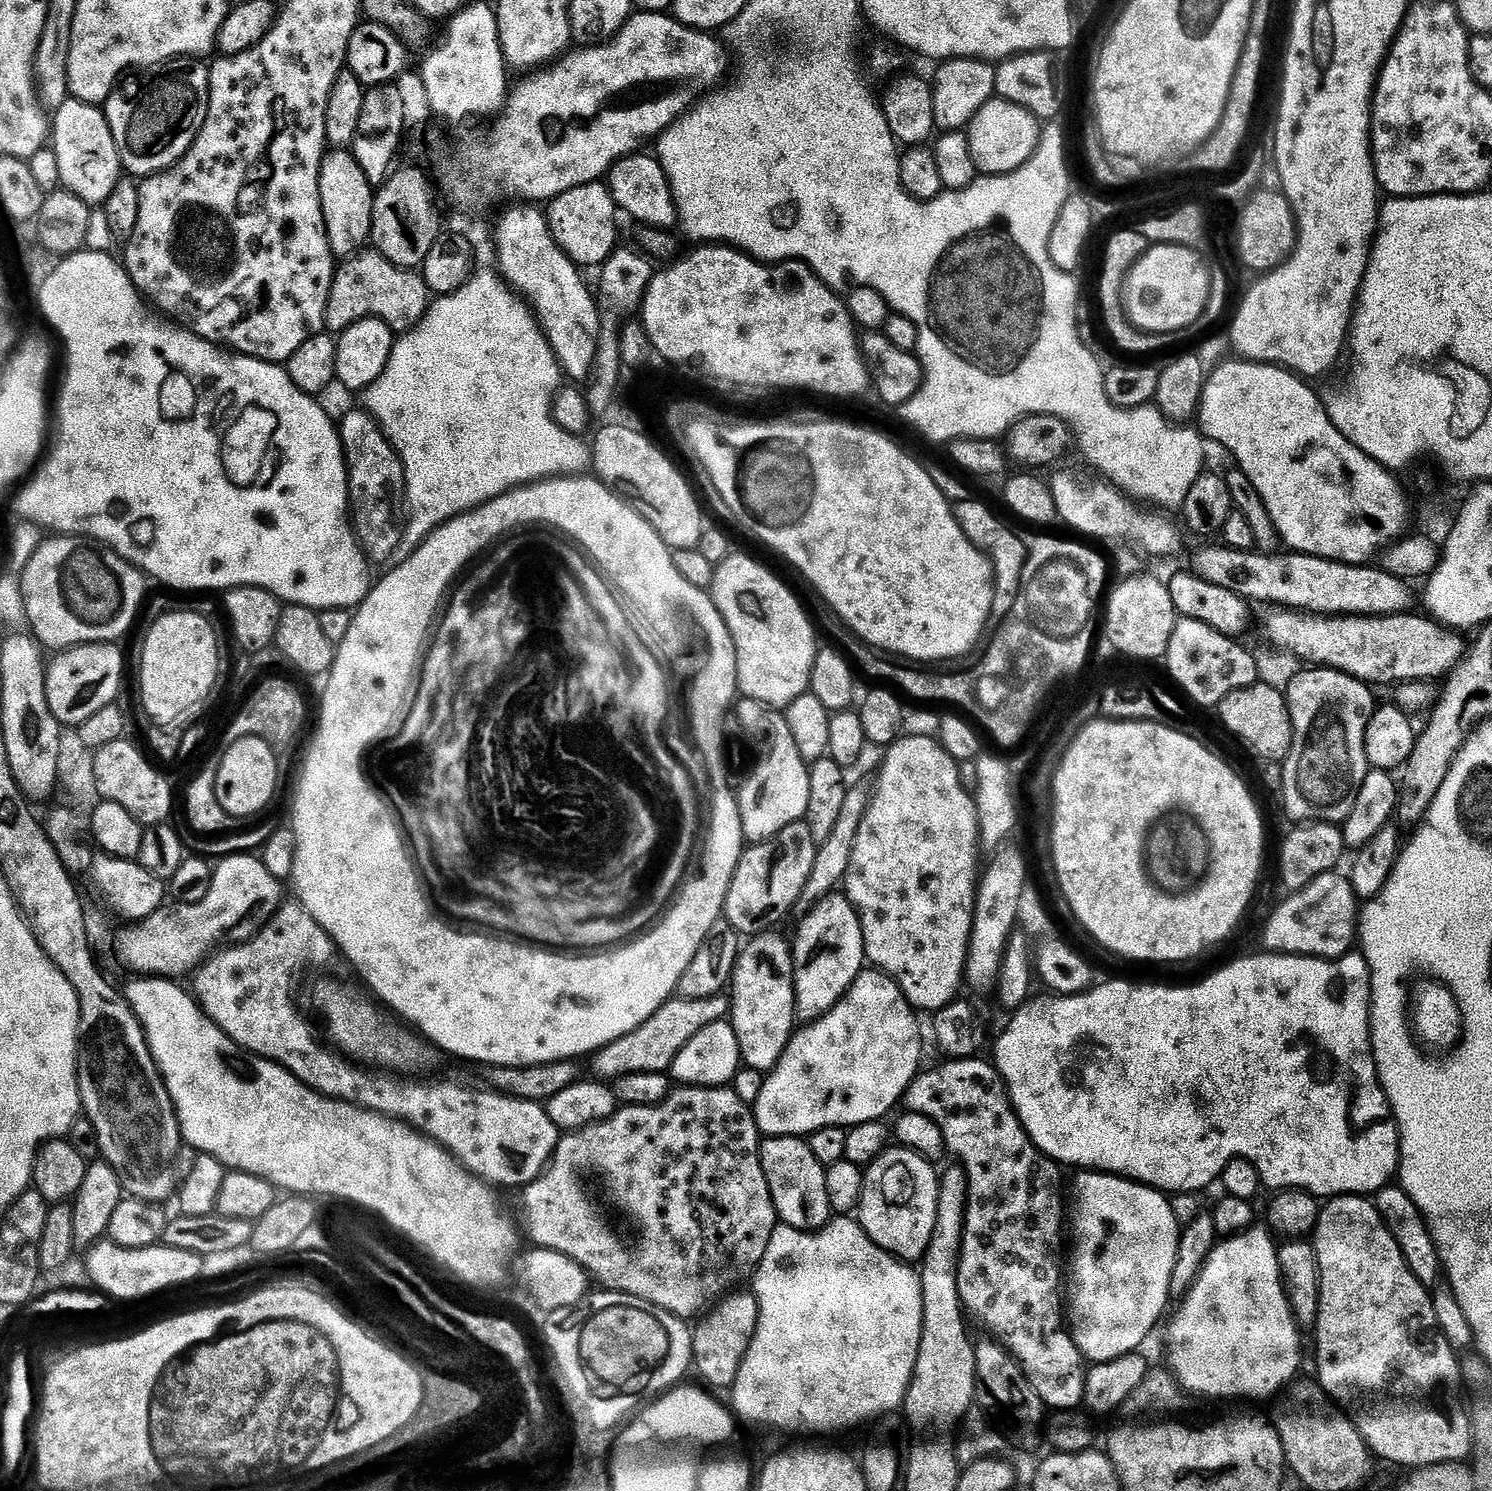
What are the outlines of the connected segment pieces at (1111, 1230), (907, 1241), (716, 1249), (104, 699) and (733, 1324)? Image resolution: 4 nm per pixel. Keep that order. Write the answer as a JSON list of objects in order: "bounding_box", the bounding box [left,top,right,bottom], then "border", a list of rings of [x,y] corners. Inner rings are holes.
[{"bounding_box":[1066,1170,1182,1362],"border":[[[1084,1170],[1079,1173],[1076,1180],[1076,1209],[1070,1212],[1070,1232],[1072,1228],[1072,1285],[1066,1288],[1066,1316],[1072,1319],[1070,1331],[1072,1340],[1078,1346],[1078,1350],[1088,1362],[1107,1362],[1116,1360],[1120,1356],[1127,1356],[1129,1352],[1137,1351],[1140,1343],[1151,1334],[1168,1304],[1168,1291],[1172,1288],[1174,1277],[1172,1271],[1176,1265],[1176,1255],[1180,1245],[1182,1225],[1176,1219],[1176,1212],[1172,1208],[1172,1200],[1165,1193],[1148,1187],[1146,1184],[1138,1184],[1134,1180],[1122,1176],[1113,1176],[1107,1172]]]},{"bounding_box":[858,1147,940,1262],"border":[[[889,1147],[864,1173],[858,1222],[873,1242],[901,1262],[923,1261],[936,1225],[940,1181],[933,1165],[916,1152]],[[916,1260],[916,1261],[912,1261]]]},{"bounding_box":[523,1086,778,1322],"border":[[[676,1086],[658,1104],[621,1107],[605,1120],[561,1135],[548,1167],[523,1189],[524,1220],[528,1223],[528,1236],[533,1240],[533,1245],[546,1248],[549,1252],[566,1254],[579,1264],[585,1273],[590,1274],[591,1279],[593,1276],[600,1283],[597,1285],[601,1289],[625,1292],[634,1298],[642,1298],[654,1306],[662,1306],[662,1310],[680,1317],[685,1322],[691,1321],[691,1316],[699,1317],[707,1313],[717,1301],[733,1291],[731,1288],[735,1284],[742,1283],[747,1276],[749,1279],[755,1273],[778,1226],[774,1198],[770,1198],[770,1186],[766,1186],[766,1174],[762,1174],[761,1143],[762,1133],[756,1124],[753,1109],[746,1102],[742,1102],[742,1098],[738,1098],[738,1094],[728,1086]]]},{"bounding_box":[46,643,124,726],"border":[[[115,643],[77,644],[51,657],[46,668],[46,698],[54,718],[61,726],[78,726],[102,710],[102,706],[117,703],[120,683],[124,680],[124,656]]]},{"bounding_box":[692,1293,760,1390],"border":[[[753,1293],[736,1295],[731,1295],[719,1303],[712,1313],[705,1315],[698,1322],[701,1323],[692,1332],[693,1365],[697,1373],[700,1372],[708,1383],[724,1390],[729,1389],[736,1380],[740,1364],[756,1332],[757,1320],[760,1317],[760,1308]]]}]

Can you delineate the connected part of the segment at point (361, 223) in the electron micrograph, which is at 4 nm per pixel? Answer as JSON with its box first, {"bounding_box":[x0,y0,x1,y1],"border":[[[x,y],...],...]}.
{"bounding_box":[320,151,374,262],"border":[[[329,151],[320,167],[320,201],[330,250],[337,261],[344,262],[357,255],[369,243],[373,199],[374,186],[362,174],[362,166],[358,166],[351,151]]]}

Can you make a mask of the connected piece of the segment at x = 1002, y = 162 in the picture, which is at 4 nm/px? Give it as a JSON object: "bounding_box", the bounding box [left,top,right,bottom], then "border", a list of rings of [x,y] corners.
{"bounding_box":[966,98,1041,176],"border":[[[999,98],[988,100],[966,129],[977,173],[984,176],[1005,176],[1008,172],[1018,170],[1036,153],[1041,131],[1041,121],[1022,106]]]}

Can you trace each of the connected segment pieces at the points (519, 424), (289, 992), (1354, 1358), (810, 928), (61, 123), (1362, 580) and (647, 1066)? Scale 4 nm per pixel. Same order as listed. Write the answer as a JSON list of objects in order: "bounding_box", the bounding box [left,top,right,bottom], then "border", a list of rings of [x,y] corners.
[{"bounding_box":[363,271,586,565],"border":[[[495,271],[480,272],[469,276],[468,280],[455,292],[449,292],[433,299],[428,306],[428,313],[420,320],[419,324],[401,335],[392,345],[392,353],[386,362],[386,370],[363,393],[367,411],[380,423],[384,429],[384,435],[392,442],[393,448],[400,454],[400,460],[404,464],[404,486],[406,489],[406,504],[410,509],[410,515],[406,520],[404,537],[394,550],[391,563],[398,565],[404,560],[409,560],[416,553],[416,549],[428,539],[431,532],[436,531],[440,525],[452,520],[455,516],[461,516],[464,512],[470,512],[480,507],[495,496],[501,496],[504,492],[510,492],[514,488],[527,485],[529,482],[539,482],[545,478],[556,478],[561,474],[576,474],[586,464],[586,444],[583,444],[579,435],[562,430],[556,425],[552,416],[552,401],[561,387],[560,367],[553,347],[544,335],[533,309]]]},{"bounding_box":[194,904,358,1100],"border":[[[284,904],[253,940],[236,944],[221,956],[209,955],[195,969],[194,996],[204,1013],[241,1050],[261,1056],[263,1060],[273,1060],[308,1088],[322,1096],[341,1100],[343,1096],[356,1093],[358,1076],[316,1045],[306,1026],[297,992],[298,978],[303,977],[307,965],[320,958],[331,940],[303,904]]]},{"bounding_box":[1314,1196,1474,1470],"border":[[[1337,1196],[1329,1199],[1320,1209],[1320,1220],[1316,1223],[1314,1233],[1314,1247],[1318,1258],[1318,1270],[1320,1271],[1320,1305],[1314,1331],[1316,1331],[1316,1372],[1320,1375],[1319,1387],[1343,1411],[1349,1420],[1355,1424],[1356,1429],[1367,1442],[1369,1448],[1377,1457],[1389,1460],[1392,1464],[1401,1464],[1406,1470],[1417,1468],[1428,1468],[1432,1464],[1455,1464],[1464,1462],[1464,1459],[1471,1457],[1474,1452],[1474,1429],[1472,1427],[1472,1416],[1464,1413],[1462,1409],[1455,1408],[1455,1392],[1460,1388],[1460,1380],[1456,1377],[1456,1349],[1446,1342],[1442,1330],[1438,1326],[1438,1318],[1434,1314],[1433,1293],[1410,1270],[1398,1242],[1390,1234],[1380,1216],[1375,1203],[1371,1199],[1362,1196]]]},{"bounding_box":[792,894,865,1022],"border":[[[844,894],[819,900],[803,917],[792,950],[792,977],[796,983],[796,1015],[811,1022],[827,1014],[850,990],[865,967],[864,935],[860,913]]]},{"bounding_box":[50,98,122,206],"border":[[[70,98],[62,107],[55,109],[50,146],[58,158],[61,185],[90,206],[103,206],[114,191],[114,186],[118,186],[122,179],[118,146],[103,111],[97,105]]]},{"bounding_box":[1190,546,1412,616],"border":[[[1219,546],[1220,548],[1204,548],[1196,557],[1192,560],[1190,565],[1191,571],[1202,577],[1207,584],[1213,584],[1214,586],[1222,586],[1222,590],[1230,590],[1234,594],[1238,594],[1244,600],[1249,602],[1255,602],[1255,600],[1261,600],[1264,604],[1272,604],[1268,606],[1283,606],[1288,610],[1303,610],[1309,614],[1323,614],[1326,616],[1394,616],[1397,614],[1404,614],[1409,611],[1408,608],[1412,604],[1412,592],[1405,581],[1399,580],[1397,576],[1391,576],[1390,573],[1384,571],[1379,566],[1357,566],[1354,564],[1341,564],[1339,560],[1323,560],[1320,556],[1307,556],[1304,552],[1294,552],[1291,550],[1285,551],[1285,556],[1272,556],[1276,554],[1269,554],[1264,550],[1253,550],[1251,552],[1239,552],[1233,548],[1227,546]]]},{"bounding_box":[595,994,730,1082],"border":[[[724,994],[701,1000],[670,998],[649,1020],[639,1024],[633,1032],[627,1032],[622,1038],[610,1042],[605,1048],[595,1053],[596,1068],[605,1076],[601,1077],[608,1082],[614,1082],[617,1077],[628,1073],[667,1073],[672,1067],[674,1058],[682,1050],[682,1046],[686,1046],[686,1042],[690,1042],[690,1038],[694,1038],[698,1030],[724,1020],[729,1012],[730,1000]]]}]

